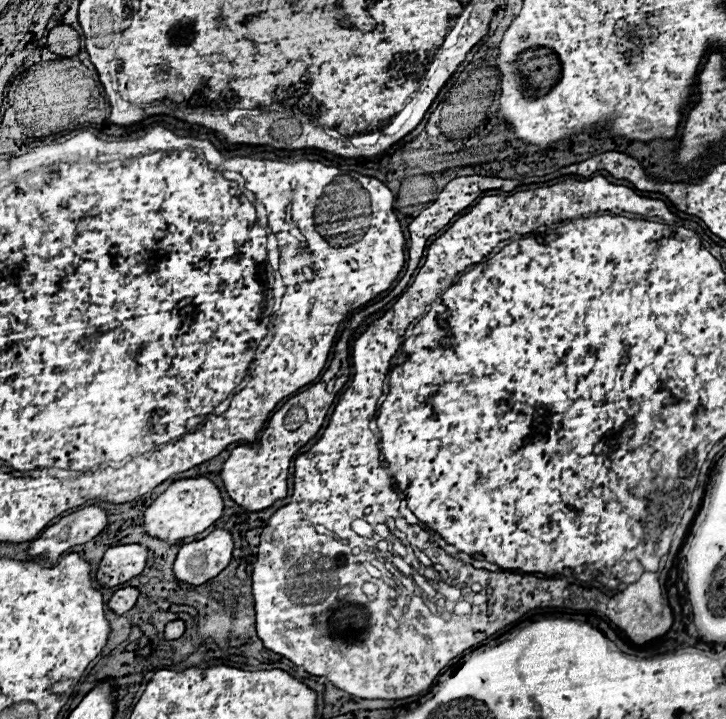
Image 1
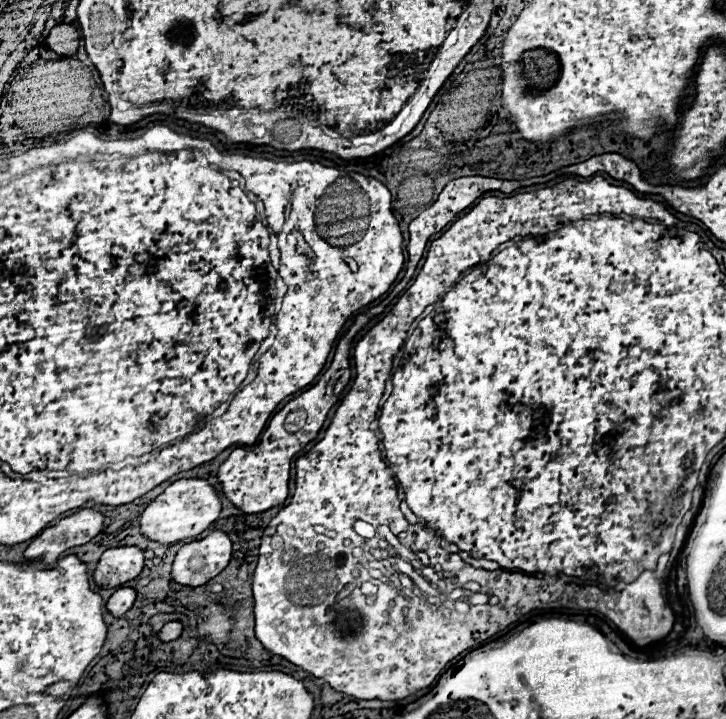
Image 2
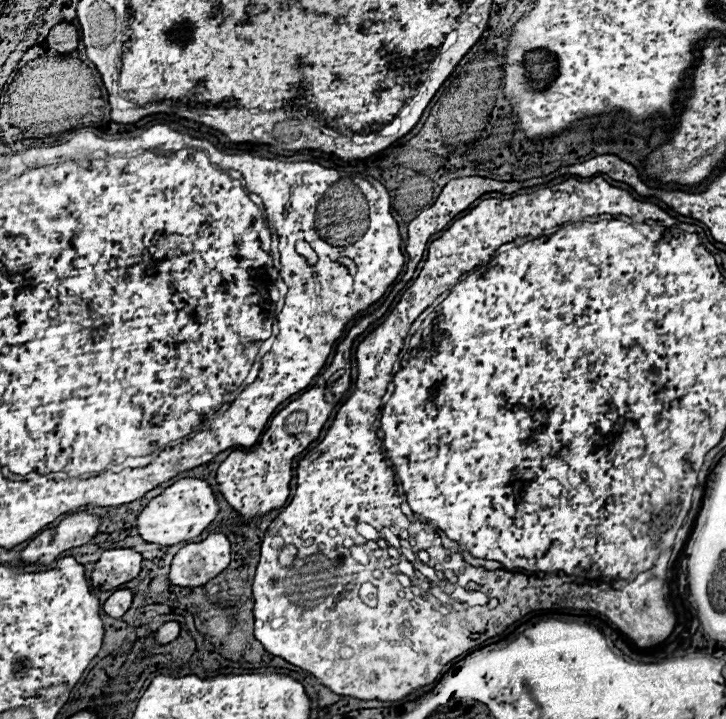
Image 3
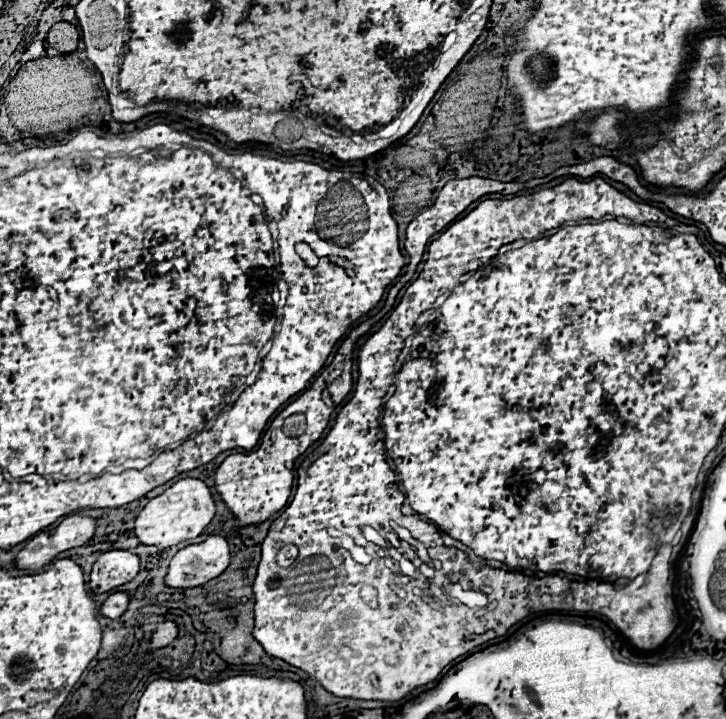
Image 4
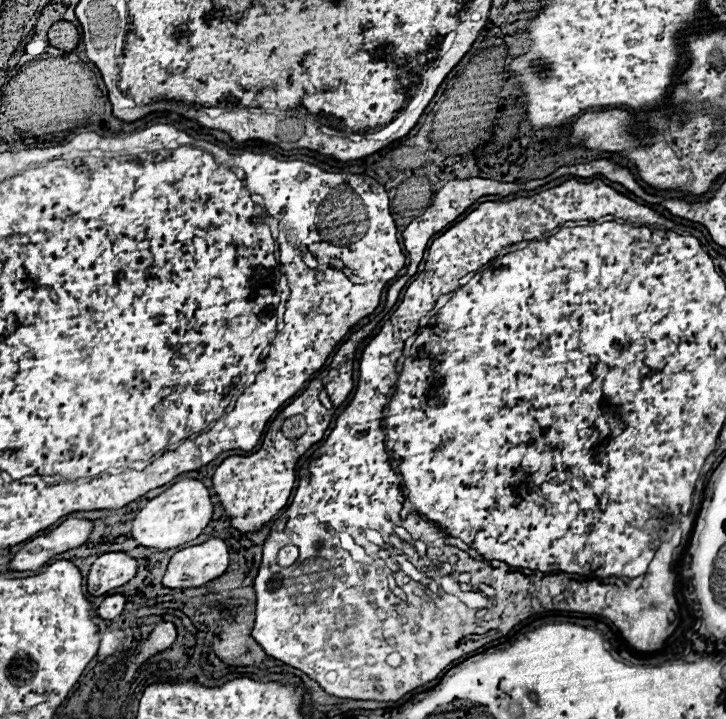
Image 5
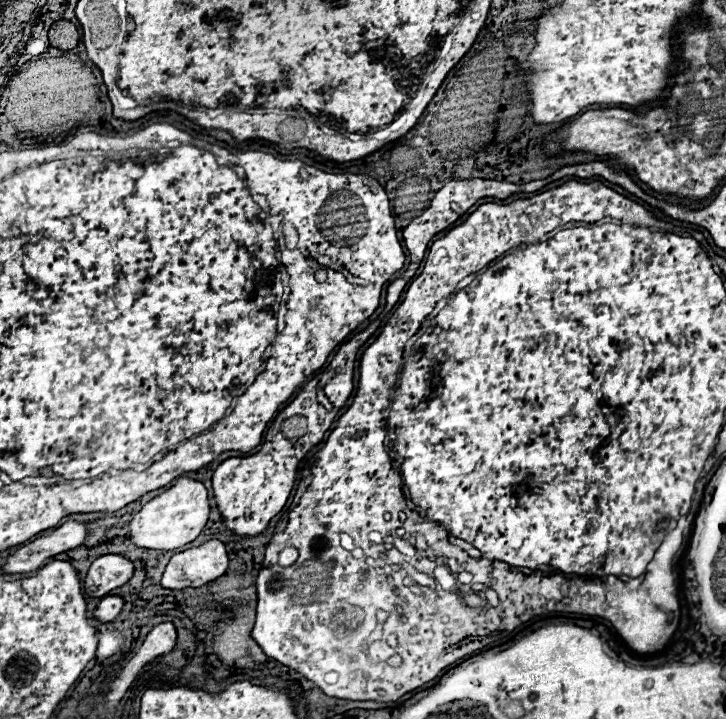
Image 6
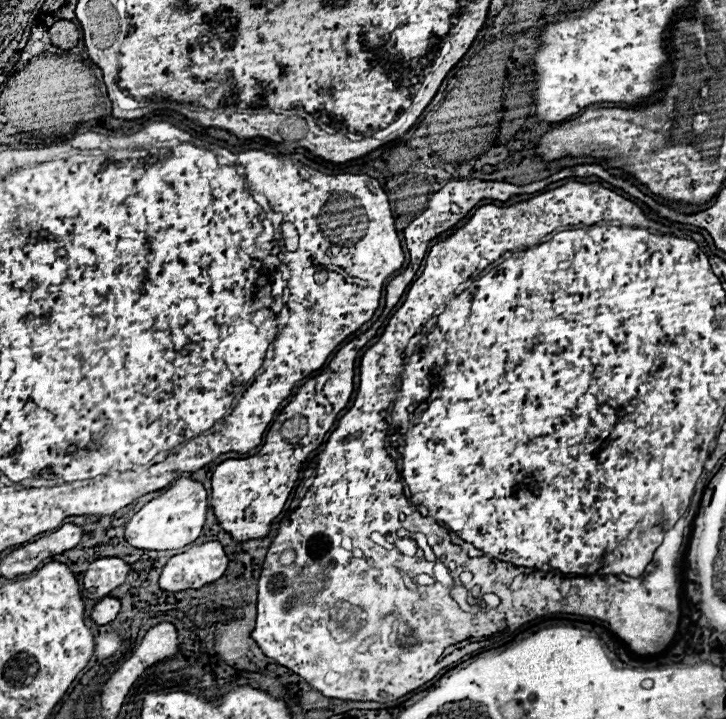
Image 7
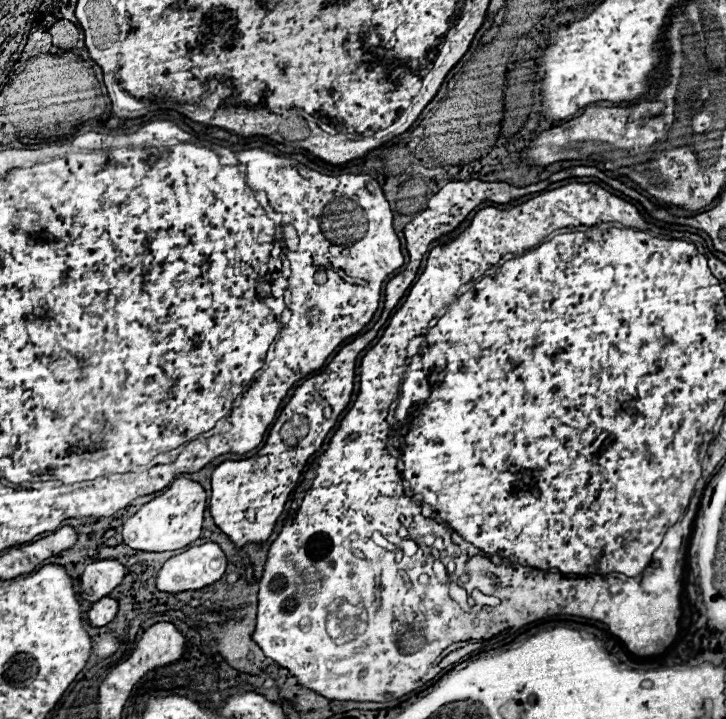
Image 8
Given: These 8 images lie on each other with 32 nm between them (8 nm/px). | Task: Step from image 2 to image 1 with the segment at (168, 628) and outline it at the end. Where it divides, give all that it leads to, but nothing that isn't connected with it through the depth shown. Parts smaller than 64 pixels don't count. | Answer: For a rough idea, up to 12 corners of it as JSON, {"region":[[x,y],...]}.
{"region":[[182,620],[168,622],[164,640],[176,640],[184,634]]}

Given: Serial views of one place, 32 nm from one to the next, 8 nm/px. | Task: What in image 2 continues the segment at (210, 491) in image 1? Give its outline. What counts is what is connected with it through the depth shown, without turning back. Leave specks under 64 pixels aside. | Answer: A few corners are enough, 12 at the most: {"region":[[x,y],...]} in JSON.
{"region":[[182,478],[140,514],[140,532],[176,544],[220,514],[216,490]]}

